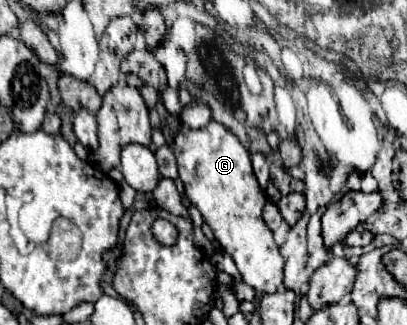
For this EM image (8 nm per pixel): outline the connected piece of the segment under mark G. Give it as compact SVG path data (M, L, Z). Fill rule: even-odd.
M209 122L201 130L181 128L173 152L177 156L179 178L185 186L187 198L197 206L221 248L235 260L241 280L255 288L255 292L275 292L283 284L283 258L261 216L267 198L253 174L249 152L217 122Z

